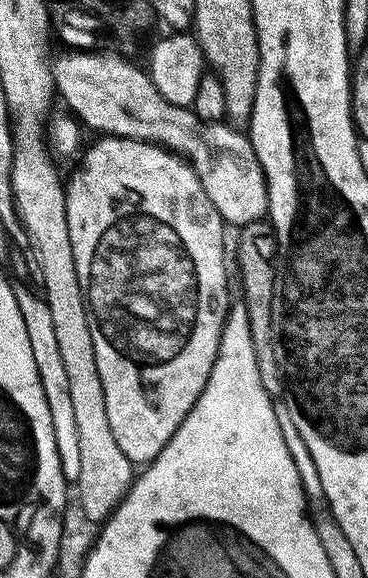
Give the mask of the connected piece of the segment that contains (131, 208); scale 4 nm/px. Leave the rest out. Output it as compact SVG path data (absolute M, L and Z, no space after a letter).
M103 136L100 141L86 153L86 158L82 161L82 166L74 173L74 178L69 178L68 188L66 190L66 202L68 203L68 232L72 234L72 251L76 259L76 271L80 275L80 287L84 291L84 299L88 307L88 315L90 316L90 326L92 327L92 343L96 343L96 367L100 367L100 379L104 382L104 399L108 399L108 419L112 423L112 435L116 435L116 443L120 443L124 455L128 455L128 459L136 467L145 467L151 465L156 458L164 451L164 447L168 447L168 443L176 435L176 431L180 431L180 427L188 419L188 415L196 407L196 403L200 399L200 395L204 395L204 391L208 387L208 379L214 370L214 364L218 362L218 352L220 351L220 339L222 332L226 326L226 316L230 314L232 304L232 296L230 297L230 273L226 270L226 232L228 226L223 221L220 214L216 211L216 207L212 203L212 199L208 199L208 195L204 191L204 187L200 183L200 179L196 175L196 171L190 166L189 161L183 159L177 153L171 153L170 150L162 148L161 145L151 145L149 141L126 141L122 137Z

